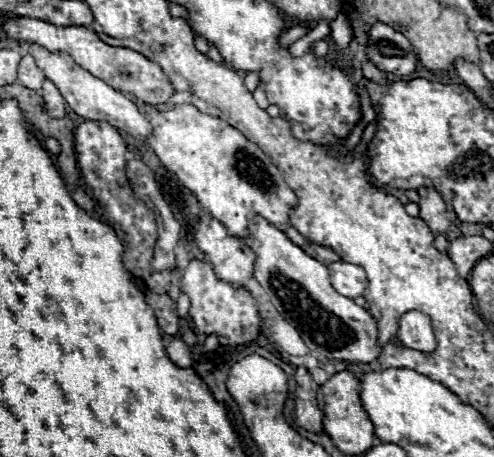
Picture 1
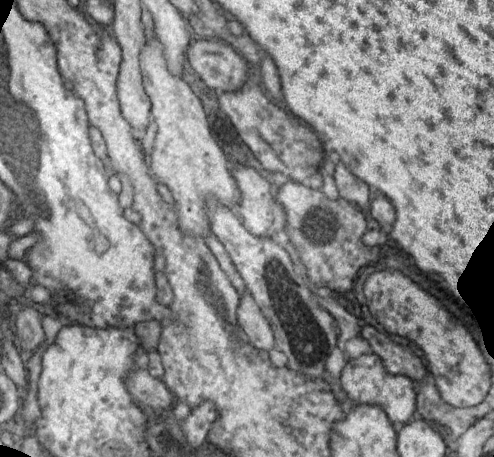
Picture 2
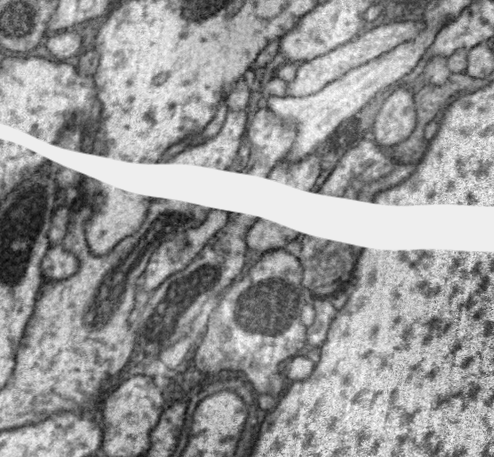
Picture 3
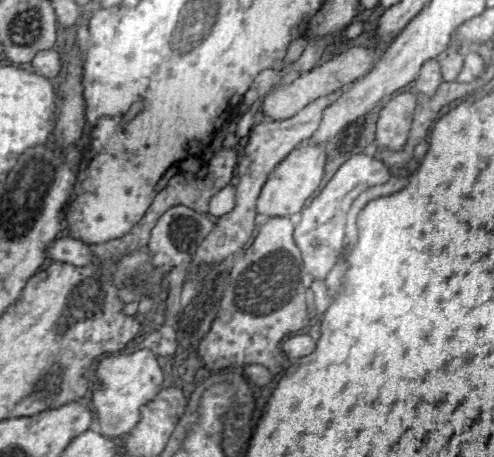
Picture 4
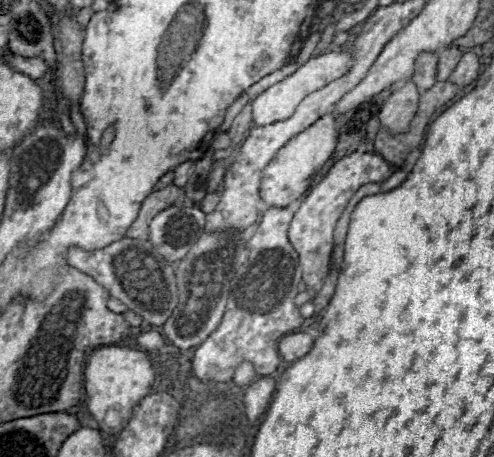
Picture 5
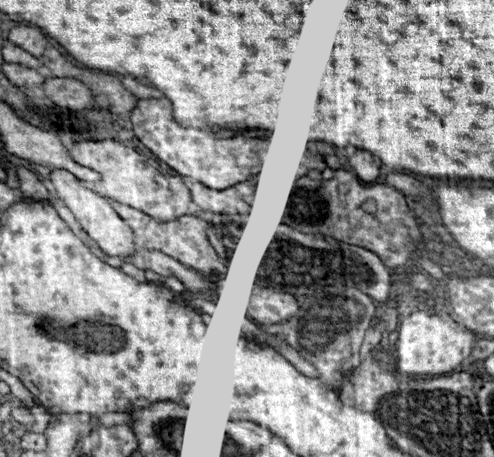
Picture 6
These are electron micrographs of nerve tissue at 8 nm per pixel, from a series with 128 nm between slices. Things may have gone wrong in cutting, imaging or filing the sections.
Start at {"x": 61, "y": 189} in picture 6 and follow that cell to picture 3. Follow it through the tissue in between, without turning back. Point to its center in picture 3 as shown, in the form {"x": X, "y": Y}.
{"x": 315, "y": 74}

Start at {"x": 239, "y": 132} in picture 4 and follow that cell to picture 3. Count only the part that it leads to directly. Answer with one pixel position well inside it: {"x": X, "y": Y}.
{"x": 287, "y": 73}

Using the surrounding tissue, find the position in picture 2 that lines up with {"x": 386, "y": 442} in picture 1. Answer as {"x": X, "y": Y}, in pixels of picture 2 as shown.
{"x": 402, "y": 432}

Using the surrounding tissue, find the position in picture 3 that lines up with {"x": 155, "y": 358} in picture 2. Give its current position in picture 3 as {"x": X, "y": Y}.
{"x": 92, "y": 196}

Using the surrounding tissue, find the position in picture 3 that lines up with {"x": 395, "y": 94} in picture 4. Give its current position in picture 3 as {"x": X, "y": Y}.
{"x": 398, "y": 80}

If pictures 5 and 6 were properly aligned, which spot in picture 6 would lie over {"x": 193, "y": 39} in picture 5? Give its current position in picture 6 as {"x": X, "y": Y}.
{"x": 58, "y": 312}

